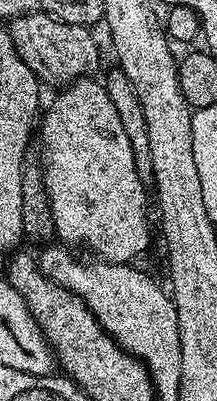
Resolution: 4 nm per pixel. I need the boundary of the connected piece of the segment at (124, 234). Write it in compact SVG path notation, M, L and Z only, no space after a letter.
M87 77L85 79L77 79L68 87L63 87L57 92L58 95L50 103L50 108L45 108L44 114L40 119L40 135L42 131L42 159L40 158L40 166L42 168L42 176L44 177L44 185L46 192L50 198L50 212L52 213L52 221L54 222L54 235L57 236L63 244L69 245L71 248L87 247L91 251L91 256L97 257L99 260L107 263L129 263L133 264L134 259L146 246L150 243L150 215L152 219L152 207L146 204L146 193L148 195L148 187L141 183L137 177L136 169L133 163L132 144L128 141L127 134L124 133L123 123L120 122L119 114L116 111L112 100L106 92L105 86L101 82L97 83L97 78Z

